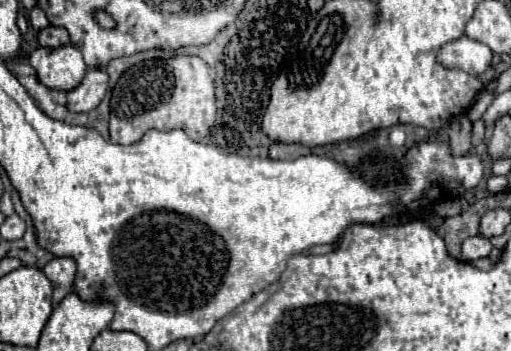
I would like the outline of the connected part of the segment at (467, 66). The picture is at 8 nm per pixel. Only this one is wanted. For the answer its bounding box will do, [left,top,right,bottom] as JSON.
[437,36,493,76]

